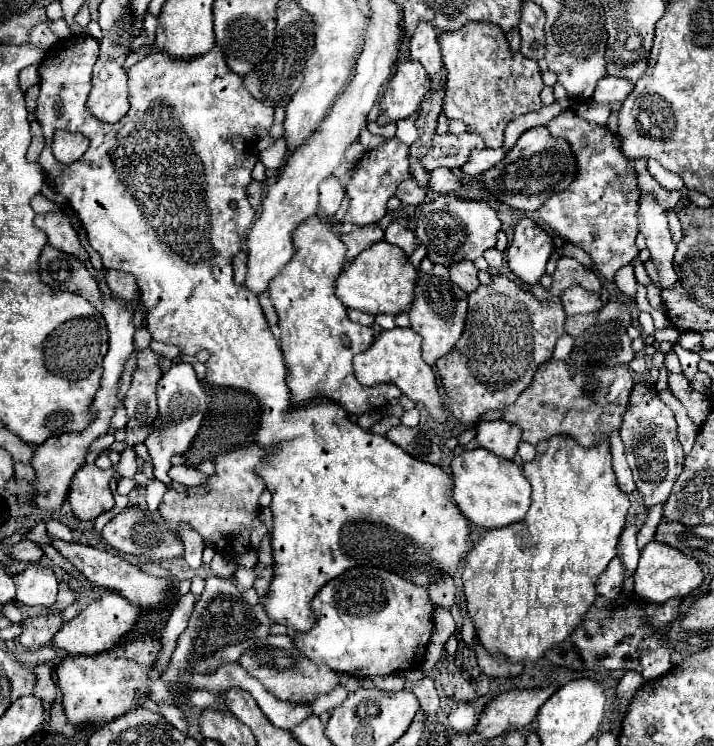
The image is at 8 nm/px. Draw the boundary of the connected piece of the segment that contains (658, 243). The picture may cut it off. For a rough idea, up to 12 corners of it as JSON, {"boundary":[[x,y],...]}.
{"boundary":[[642,195],[640,233],[658,267],[662,289],[678,275],[672,265],[672,241],[666,211],[654,197]]}

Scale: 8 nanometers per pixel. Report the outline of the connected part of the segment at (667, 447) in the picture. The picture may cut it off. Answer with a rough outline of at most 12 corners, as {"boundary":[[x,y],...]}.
{"boundary":[[636,383],[620,427],[644,507],[682,473],[676,419]]}

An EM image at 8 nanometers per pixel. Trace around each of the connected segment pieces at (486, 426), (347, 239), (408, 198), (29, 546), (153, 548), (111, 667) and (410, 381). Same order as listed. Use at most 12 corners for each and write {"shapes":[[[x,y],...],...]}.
{"shapes":[[[506,421],[478,423],[478,447],[512,461],[520,427]],[[374,223],[340,235],[352,261],[360,251],[384,239],[384,231]],[[416,179],[398,185],[396,197],[404,205],[420,205],[428,195]],[[22,539],[12,547],[12,557],[34,563],[44,555],[38,543]],[[120,511],[104,541],[152,561],[184,555],[160,511]],[[160,641],[68,657],[58,689],[72,725],[102,727],[138,707],[180,705],[150,671]],[[394,327],[354,357],[362,385],[394,383],[446,423],[420,337]]]}

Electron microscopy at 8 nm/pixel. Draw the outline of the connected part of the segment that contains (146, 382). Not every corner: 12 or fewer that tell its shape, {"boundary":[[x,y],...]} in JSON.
{"boundary":[[138,355],[126,395],[126,447],[144,443],[158,419],[160,355]]}

